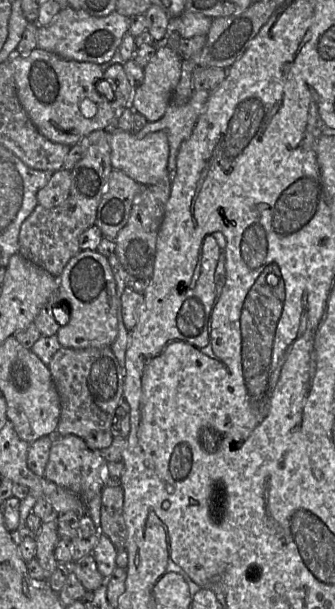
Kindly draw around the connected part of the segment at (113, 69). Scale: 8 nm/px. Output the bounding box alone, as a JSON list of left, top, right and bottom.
[97,64,133,112]

